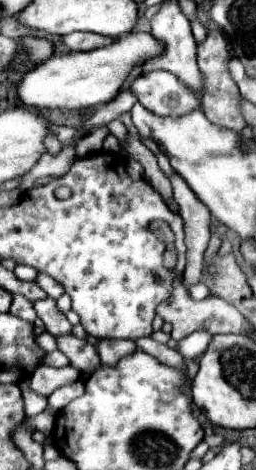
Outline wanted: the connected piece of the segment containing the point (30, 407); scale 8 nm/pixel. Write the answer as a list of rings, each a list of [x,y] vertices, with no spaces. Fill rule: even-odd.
[[[25,377],[25,379],[21,379],[19,383],[19,389],[21,389],[21,393],[23,393],[23,401],[25,401],[25,413],[27,415],[39,415],[41,411],[45,411],[47,409],[47,397],[43,397],[43,395],[39,395],[39,393],[35,393],[35,391],[31,391],[29,389],[29,377]]]

